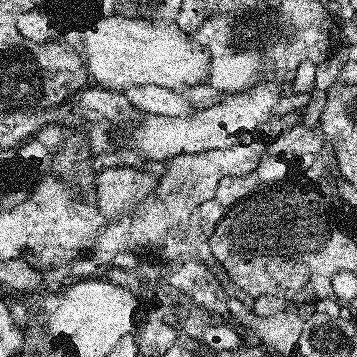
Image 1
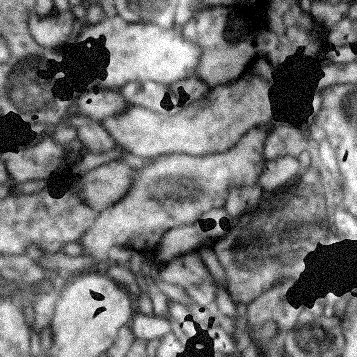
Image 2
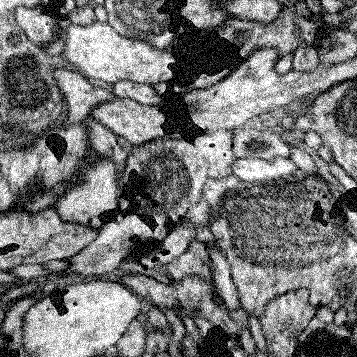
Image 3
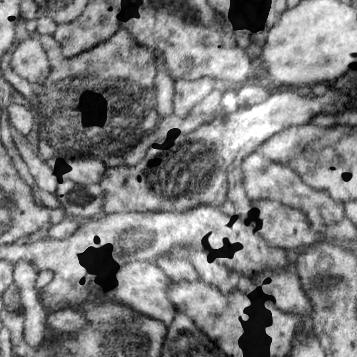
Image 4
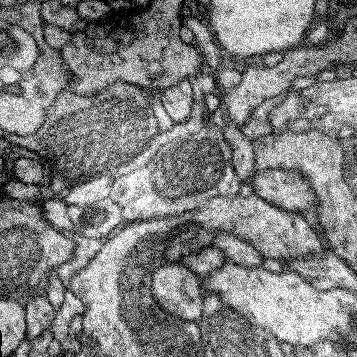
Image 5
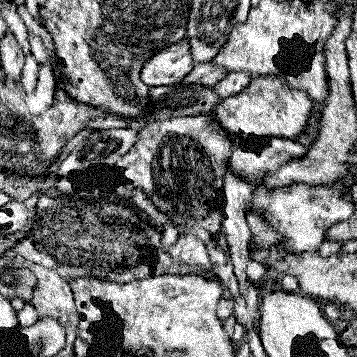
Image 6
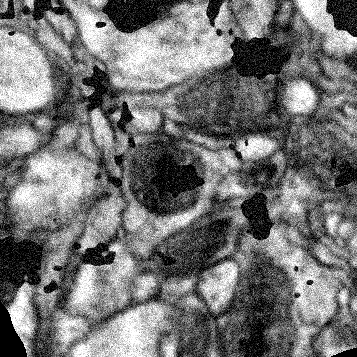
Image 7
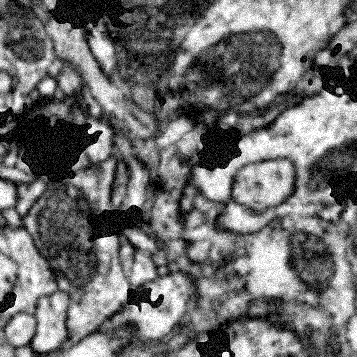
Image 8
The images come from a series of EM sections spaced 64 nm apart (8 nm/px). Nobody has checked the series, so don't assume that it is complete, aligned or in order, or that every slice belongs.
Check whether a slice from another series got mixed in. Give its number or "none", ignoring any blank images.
8

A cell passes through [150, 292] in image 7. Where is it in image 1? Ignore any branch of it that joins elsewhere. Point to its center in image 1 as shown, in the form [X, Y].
[150, 100]

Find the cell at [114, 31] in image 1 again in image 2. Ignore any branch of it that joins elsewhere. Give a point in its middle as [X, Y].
[117, 54]

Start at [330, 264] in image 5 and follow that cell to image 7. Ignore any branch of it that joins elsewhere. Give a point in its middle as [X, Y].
[64, 330]

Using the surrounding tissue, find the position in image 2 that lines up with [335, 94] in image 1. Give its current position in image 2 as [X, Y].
[328, 92]

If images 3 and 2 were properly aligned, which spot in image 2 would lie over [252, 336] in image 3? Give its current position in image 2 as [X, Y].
[240, 333]

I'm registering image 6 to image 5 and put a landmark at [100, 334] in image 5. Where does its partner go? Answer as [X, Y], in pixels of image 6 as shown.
[66, 25]

